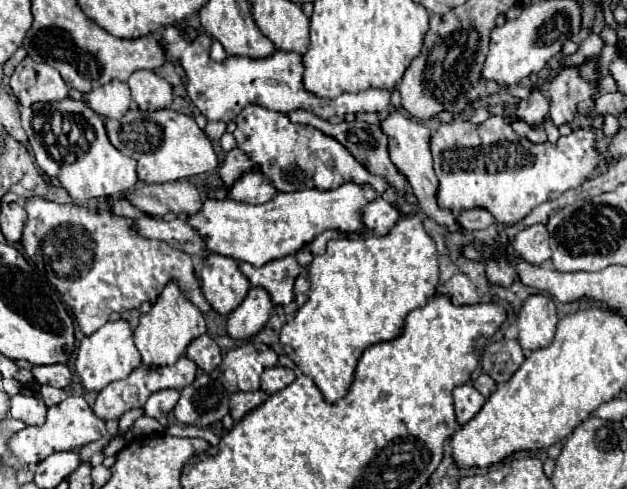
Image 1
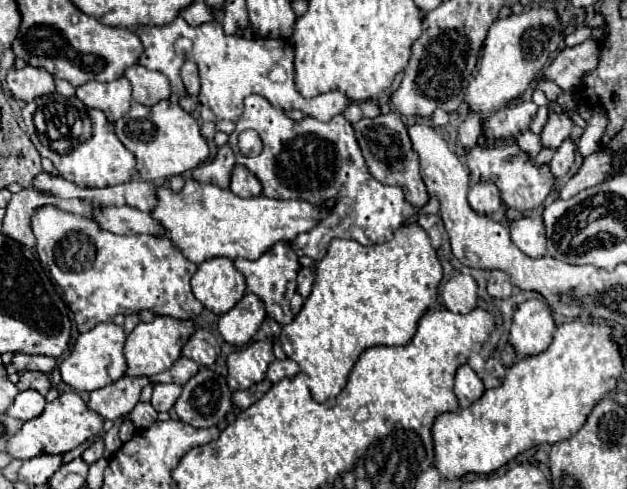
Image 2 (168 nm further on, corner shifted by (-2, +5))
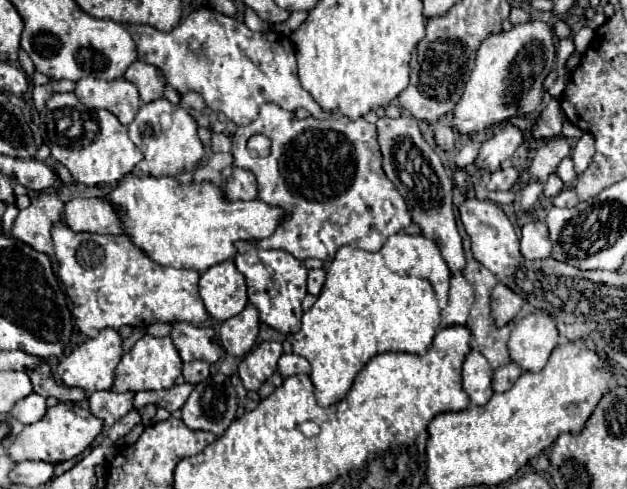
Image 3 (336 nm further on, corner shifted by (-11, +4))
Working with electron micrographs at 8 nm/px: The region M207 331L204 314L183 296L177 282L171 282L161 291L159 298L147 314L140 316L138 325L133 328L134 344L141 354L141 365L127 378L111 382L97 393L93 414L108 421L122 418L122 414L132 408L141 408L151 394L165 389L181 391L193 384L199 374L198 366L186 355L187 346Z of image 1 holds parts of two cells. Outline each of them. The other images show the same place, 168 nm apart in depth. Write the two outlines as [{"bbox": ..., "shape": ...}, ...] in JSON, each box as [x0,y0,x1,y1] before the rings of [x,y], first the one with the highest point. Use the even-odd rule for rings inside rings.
[{"bbox":[133,282,207,367],"shape":[[[171,282],[161,291],[159,298],[147,314],[140,316],[133,328],[134,344],[141,354],[141,365],[154,367],[171,366],[186,355],[187,346],[207,331],[204,314],[183,296],[177,282]]]},{"bbox":[93,355,199,421],"shape":[[[187,355],[181,356],[175,364],[171,366],[154,367],[152,369],[145,366],[135,368],[127,378],[116,382],[111,382],[101,392],[97,393],[95,404],[93,404],[93,414],[97,418],[108,421],[122,418],[122,414],[132,408],[141,408],[147,402],[151,394],[165,389],[174,389],[181,391],[186,386],[193,384],[196,375],[199,374],[198,366]]]}]

